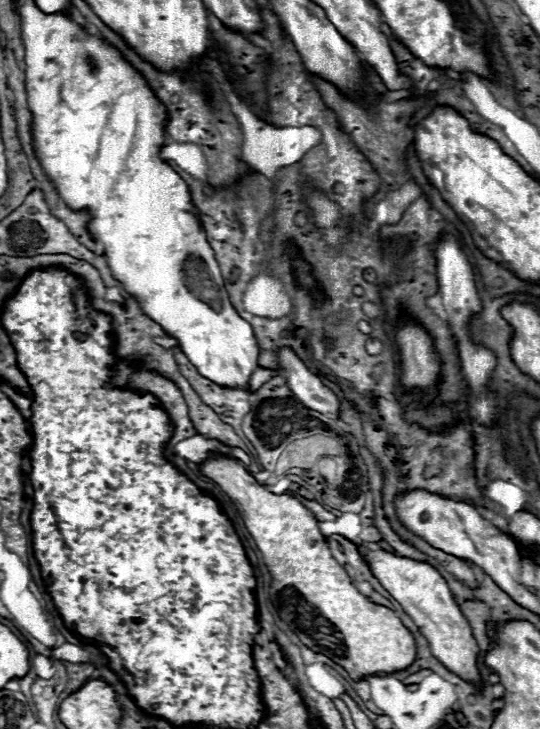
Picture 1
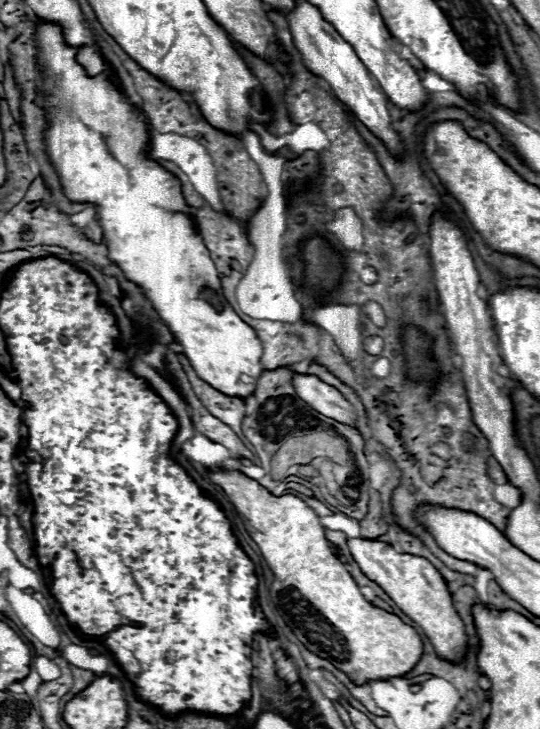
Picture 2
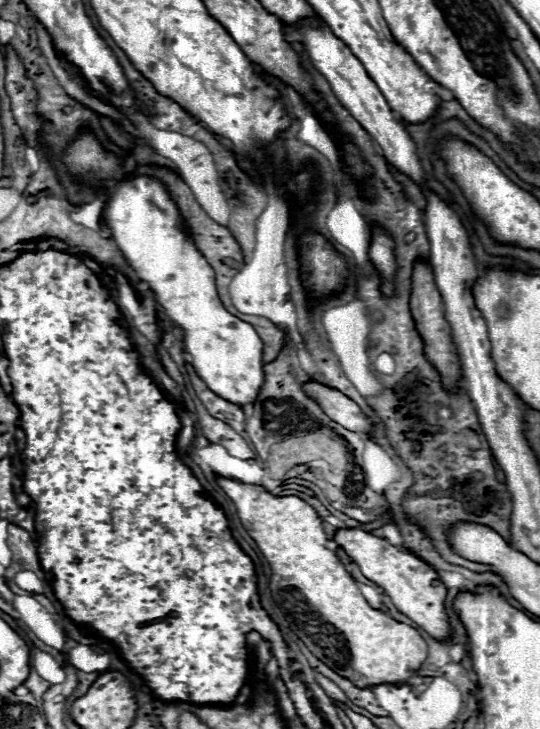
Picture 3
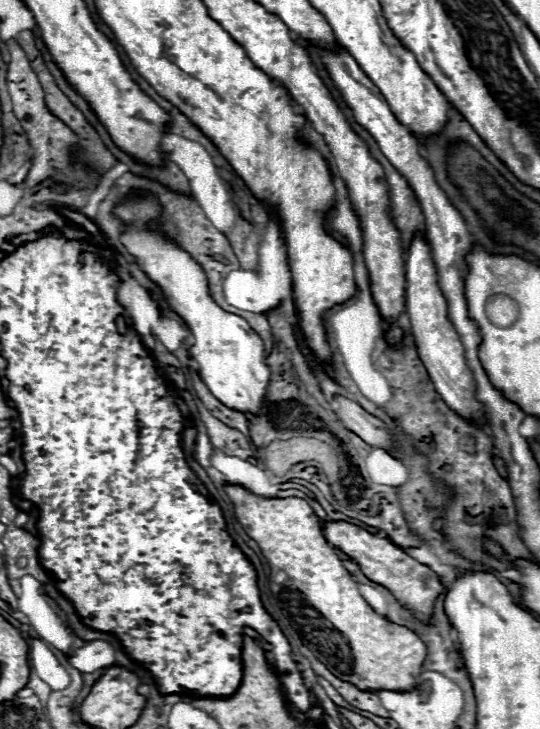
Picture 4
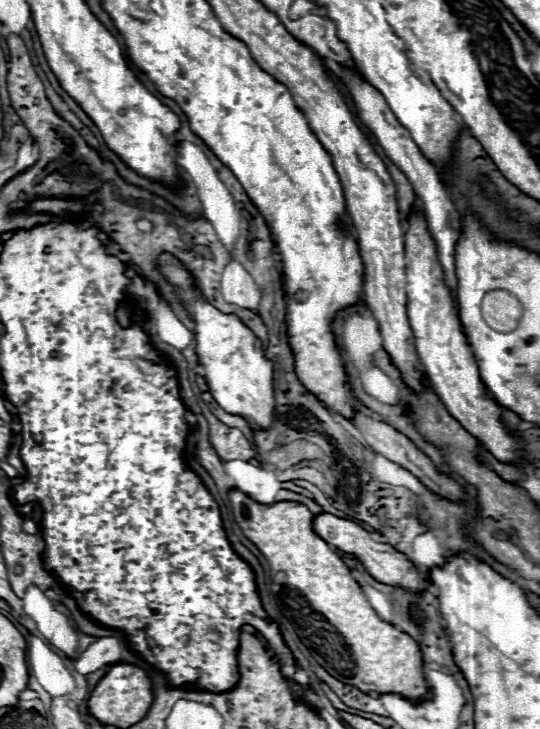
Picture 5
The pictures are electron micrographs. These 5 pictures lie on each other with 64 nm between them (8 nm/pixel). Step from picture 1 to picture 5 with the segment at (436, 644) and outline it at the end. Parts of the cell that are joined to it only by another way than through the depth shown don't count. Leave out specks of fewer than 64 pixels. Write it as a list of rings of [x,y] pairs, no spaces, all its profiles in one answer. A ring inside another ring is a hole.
[[[322,512],[322,514],[316,514],[312,518],[312,528],[314,532],[328,544],[334,544],[336,548],[348,552],[348,554],[356,554],[356,558],[360,562],[364,562],[366,570],[380,582],[384,584],[400,584],[400,586],[406,586],[410,590],[418,590],[418,588],[424,588],[426,582],[424,582],[424,576],[396,550],[392,550],[392,546],[388,544],[382,544],[382,542],[374,542],[370,538],[370,532],[366,532],[364,528],[360,528],[358,524],[354,524],[352,520],[346,520],[346,518],[338,518],[334,514],[328,514],[328,512]]]

